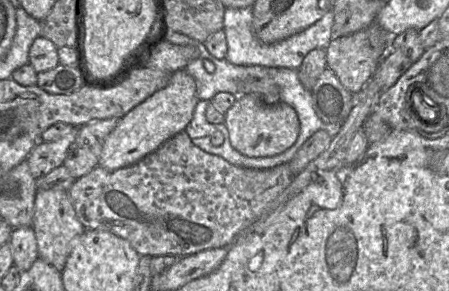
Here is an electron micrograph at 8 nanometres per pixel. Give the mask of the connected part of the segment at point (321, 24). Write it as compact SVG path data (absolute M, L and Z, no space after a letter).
M252 7L226 8L223 27L227 40L226 59L235 65L260 65L298 70L305 56L314 49L326 49L332 40L334 12L330 10L320 20L305 30L275 43L264 43L253 28Z

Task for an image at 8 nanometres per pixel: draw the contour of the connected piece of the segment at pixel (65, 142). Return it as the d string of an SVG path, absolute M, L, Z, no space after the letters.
M71 127L62 138L53 142L39 141L27 157L31 175L38 179L63 165L70 146L75 141L79 127Z

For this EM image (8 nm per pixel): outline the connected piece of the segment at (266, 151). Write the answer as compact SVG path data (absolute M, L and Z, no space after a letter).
M258 95L238 96L226 112L225 122L232 147L247 157L270 157L283 153L296 142L300 133L300 121L296 110L284 103L264 104Z

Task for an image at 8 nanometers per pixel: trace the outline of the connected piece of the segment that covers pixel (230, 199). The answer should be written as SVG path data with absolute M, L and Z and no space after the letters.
M184 131L140 161L109 171L97 166L75 180L68 194L76 216L86 230L105 230L127 240L140 256L183 257L207 249L229 247L234 239L257 221L291 184L294 175L287 163L269 169L235 166L193 144Z

